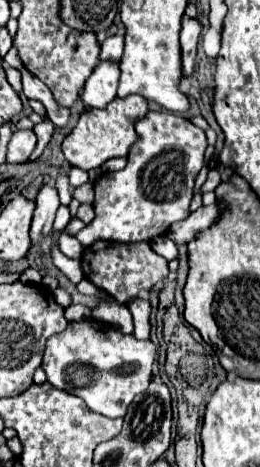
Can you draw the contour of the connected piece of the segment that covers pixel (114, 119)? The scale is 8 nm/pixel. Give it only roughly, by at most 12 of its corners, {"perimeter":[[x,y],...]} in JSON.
{"perimeter":[[140,95],[84,111],[62,143],[70,167],[90,171],[126,157]]}

